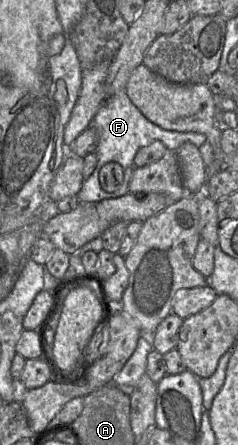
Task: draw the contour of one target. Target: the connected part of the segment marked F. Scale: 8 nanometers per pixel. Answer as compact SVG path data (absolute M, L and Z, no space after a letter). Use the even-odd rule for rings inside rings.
M105 60L90 69L82 70L79 95L64 129L63 142L67 150L73 141L89 126L93 127L98 135L95 150L97 164L76 195L79 203L97 203L105 199L119 198L129 193L128 186L133 173L134 157L140 148L148 146L153 141L160 141L167 149L176 152L183 143L190 142L199 148L207 140L206 136L201 133L165 130L152 123L134 106L124 90L106 99L104 83L110 63L111 60ZM109 162L116 162L124 169L122 185L112 193L105 192L99 183L99 171L103 165Z

